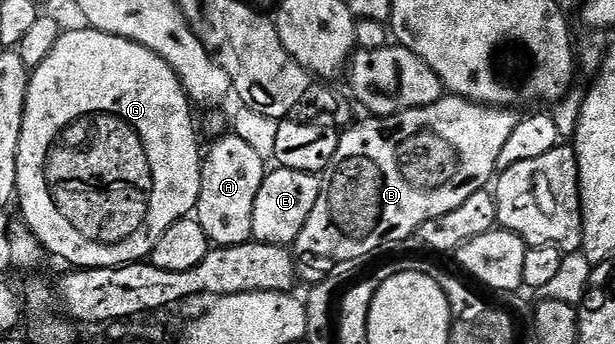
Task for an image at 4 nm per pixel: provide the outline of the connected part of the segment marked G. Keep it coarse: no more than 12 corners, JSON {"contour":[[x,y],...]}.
{"contour":[[79,26],[28,78],[16,200],[78,268],[196,211],[176,72]]}

